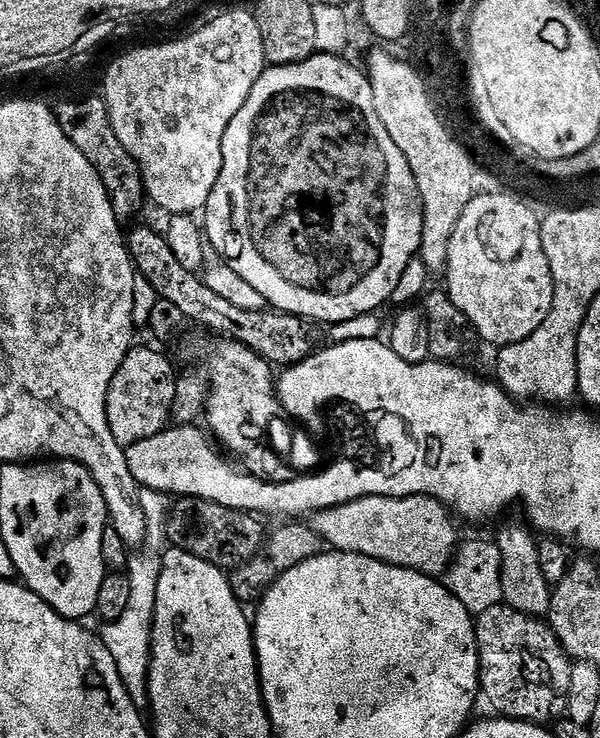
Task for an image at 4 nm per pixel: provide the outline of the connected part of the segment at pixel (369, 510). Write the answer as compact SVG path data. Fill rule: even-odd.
M364 496L360 500L351 500L348 504L338 504L333 508L321 508L313 511L310 516L310 526L322 539L333 549L341 552L357 552L363 556L369 556L375 560L381 560L387 564L396 564L399 568L413 568L416 572L423 572L424 575L433 578L439 577L451 563L453 555L458 547L456 540L457 517L440 500L435 500L432 496Z

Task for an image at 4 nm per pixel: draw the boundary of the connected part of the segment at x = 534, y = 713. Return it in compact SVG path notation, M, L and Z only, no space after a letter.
M501 602L475 617L476 645L480 655L480 687L482 696L497 708L499 715L513 720L544 722L551 712L565 707L570 688L572 664L554 630L543 619L527 616Z

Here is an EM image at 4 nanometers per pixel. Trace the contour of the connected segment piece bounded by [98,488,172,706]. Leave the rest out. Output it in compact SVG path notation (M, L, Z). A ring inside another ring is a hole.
M141 488L139 502L142 504L143 514L146 516L147 530L142 541L143 550L136 554L134 552L129 557L126 565L126 572L131 582L130 600L128 600L126 610L123 611L121 616L117 620L107 621L103 625L105 628L99 629L98 635L104 641L106 650L110 650L110 658L114 658L114 666L118 666L118 674L122 678L130 698L138 706L144 706L148 704L148 664L152 660L152 614L156 605L156 583L161 576L161 562L163 560L161 552L165 547L164 532L166 536L170 516L168 508L172 500L167 493L150 490L149 488Z

